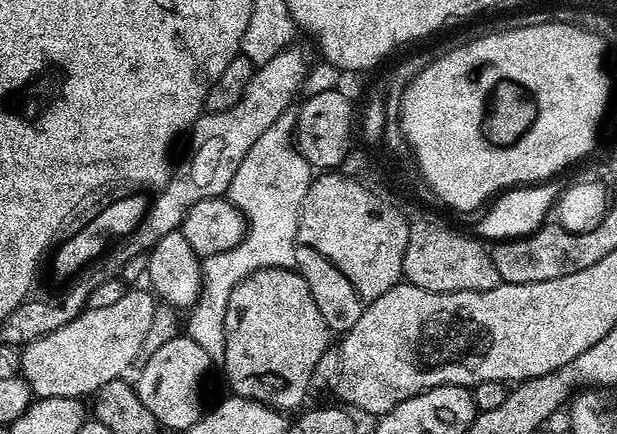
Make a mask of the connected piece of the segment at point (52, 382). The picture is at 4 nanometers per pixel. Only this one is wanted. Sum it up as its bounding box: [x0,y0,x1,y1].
[20,289,156,400]

